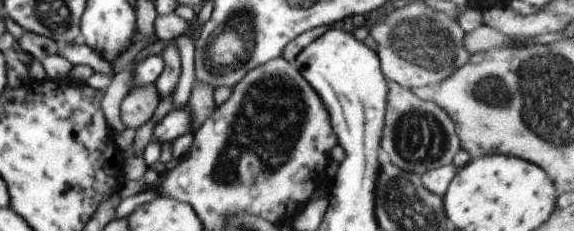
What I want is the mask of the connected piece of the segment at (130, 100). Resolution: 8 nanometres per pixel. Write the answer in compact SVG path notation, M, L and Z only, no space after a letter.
M156 83L133 87L121 102L122 121L127 128L142 127L154 115L160 100Z

